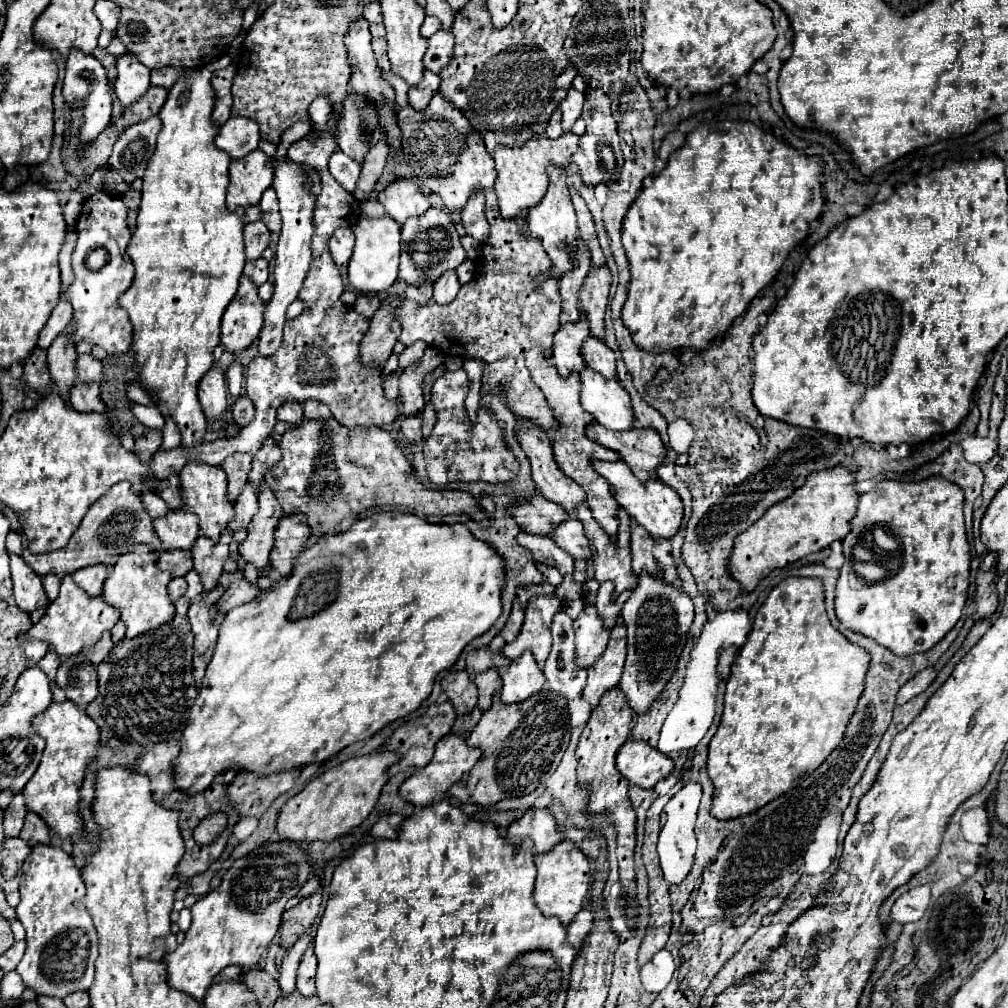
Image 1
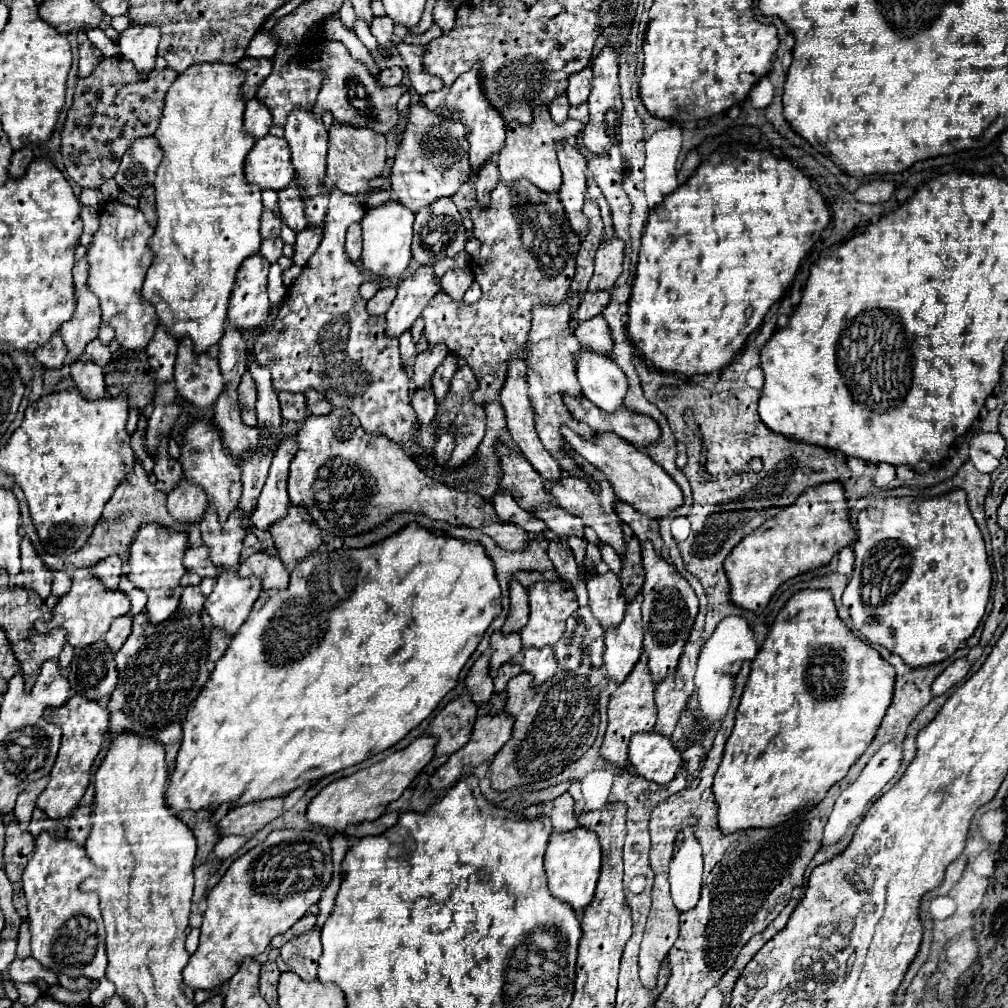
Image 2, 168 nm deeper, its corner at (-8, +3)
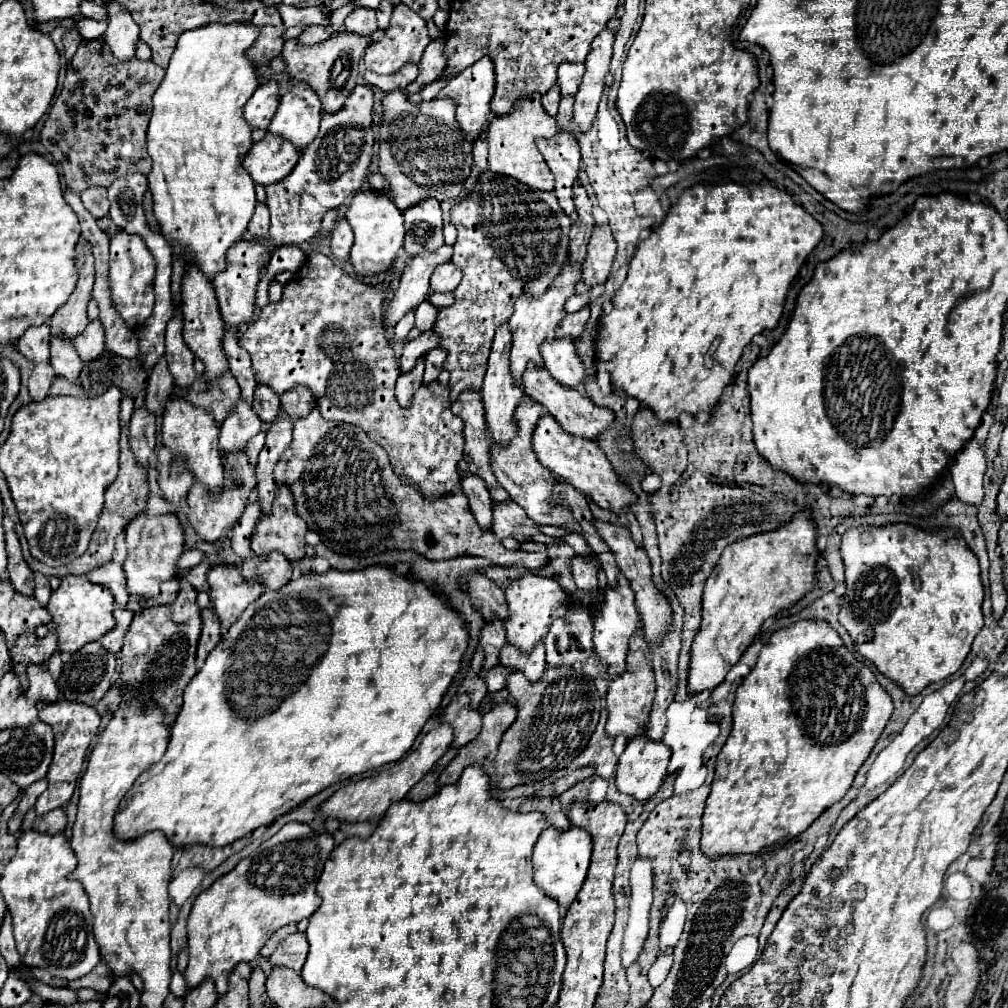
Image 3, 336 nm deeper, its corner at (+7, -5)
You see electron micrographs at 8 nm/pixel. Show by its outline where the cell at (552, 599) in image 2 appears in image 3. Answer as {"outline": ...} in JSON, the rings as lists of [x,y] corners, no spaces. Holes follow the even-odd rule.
{"outline":[[[523,573],[521,579],[509,585],[505,595],[509,605],[509,619],[505,621],[507,641],[521,653],[533,651],[533,647],[545,639],[553,619],[563,617],[569,609],[569,595],[559,587],[559,583],[551,577],[539,577],[533,573]]]}

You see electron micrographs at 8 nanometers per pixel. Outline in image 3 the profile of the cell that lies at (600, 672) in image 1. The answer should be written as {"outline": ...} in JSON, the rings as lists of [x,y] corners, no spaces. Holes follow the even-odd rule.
{"outline":[[[619,575],[617,577],[619,585],[615,589],[605,589],[605,601],[603,605],[599,607],[599,611],[595,613],[595,619],[593,619],[593,647],[595,647],[595,655],[599,657],[599,661],[603,661],[609,669],[613,669],[617,675],[621,675],[625,671],[625,657],[627,657],[627,651],[629,651],[629,635],[639,627],[639,615],[635,611],[635,593],[629,585],[629,581]]]}

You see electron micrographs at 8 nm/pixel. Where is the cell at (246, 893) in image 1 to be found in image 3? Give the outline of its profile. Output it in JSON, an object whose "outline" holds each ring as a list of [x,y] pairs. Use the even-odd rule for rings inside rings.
{"outline":[[[287,823],[271,839],[263,843],[263,853],[259,857],[245,857],[235,865],[233,871],[219,877],[207,891],[203,891],[191,909],[187,919],[187,947],[189,947],[189,965],[183,973],[189,989],[195,989],[205,979],[213,979],[219,995],[227,991],[229,971],[241,963],[251,961],[259,955],[265,941],[283,925],[299,923],[305,917],[311,917],[321,905],[321,897],[315,891],[319,875],[325,861],[329,859],[331,849],[335,847],[333,837],[327,833],[315,833],[305,823]]]}

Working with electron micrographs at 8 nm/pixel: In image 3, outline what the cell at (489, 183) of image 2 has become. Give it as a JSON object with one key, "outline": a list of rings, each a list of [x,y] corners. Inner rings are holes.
{"outline":[[[485,133],[473,143],[473,171],[469,175],[469,179],[465,181],[465,193],[469,195],[469,191],[473,191],[477,179],[481,173],[487,171],[487,143],[485,143]]]}

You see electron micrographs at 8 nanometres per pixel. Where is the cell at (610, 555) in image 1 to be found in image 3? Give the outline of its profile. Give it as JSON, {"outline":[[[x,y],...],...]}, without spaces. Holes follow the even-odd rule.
{"outline":[[[521,403],[517,407],[517,411],[515,411],[515,419],[519,423],[517,439],[513,439],[505,447],[501,447],[497,443],[491,443],[493,473],[495,473],[497,481],[503,485],[503,489],[511,495],[511,499],[515,503],[519,503],[537,525],[557,525],[557,527],[569,529],[571,533],[581,535],[581,525],[577,525],[569,507],[565,507],[561,501],[553,501],[555,485],[561,483],[561,479],[557,479],[557,475],[553,475],[547,467],[541,467],[537,455],[533,455],[533,443],[531,443],[533,427],[537,425],[537,419],[545,413],[547,413],[545,407],[541,407],[537,403]]]}

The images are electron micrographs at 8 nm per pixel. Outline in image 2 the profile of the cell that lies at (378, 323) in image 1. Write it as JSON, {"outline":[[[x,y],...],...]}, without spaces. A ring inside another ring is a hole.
{"outline":[[[422,265],[398,285],[398,295],[386,313],[386,335],[400,337],[422,315],[428,301],[440,293],[440,283],[434,275],[434,265]]]}

